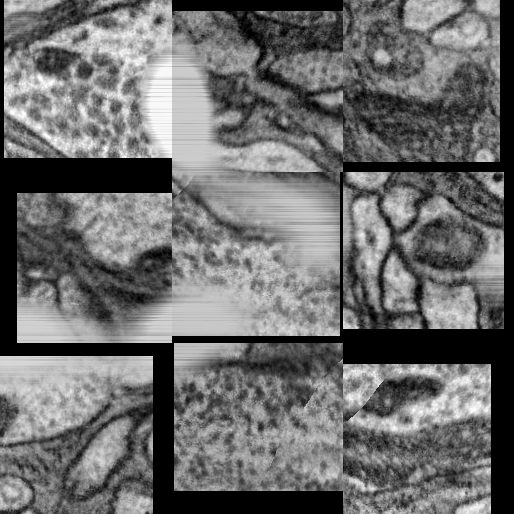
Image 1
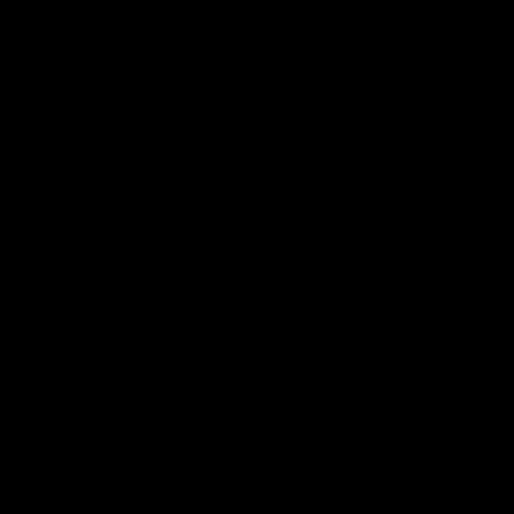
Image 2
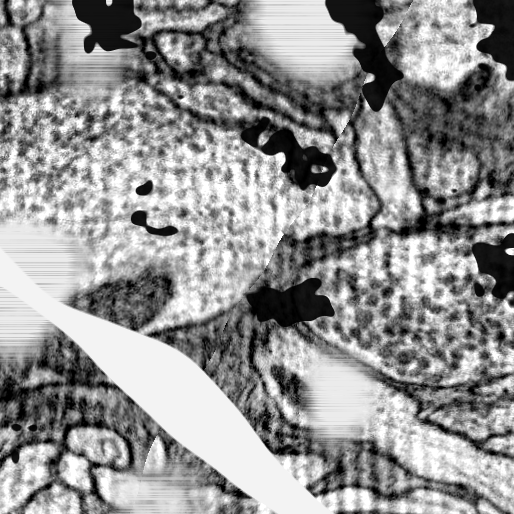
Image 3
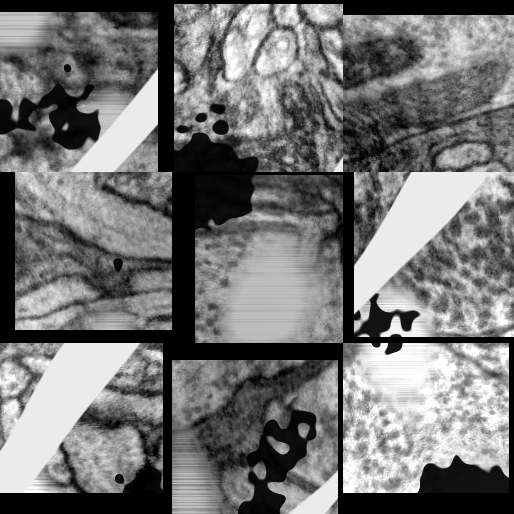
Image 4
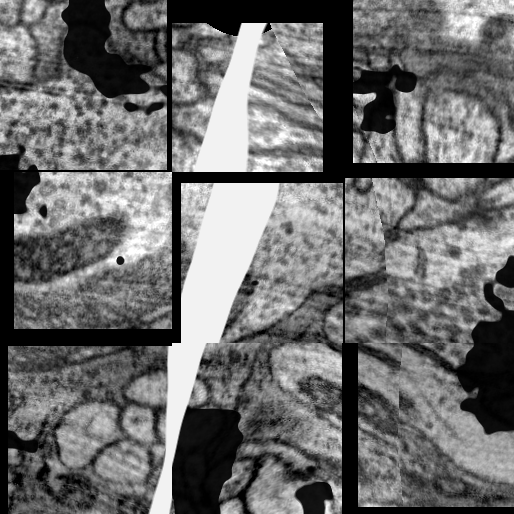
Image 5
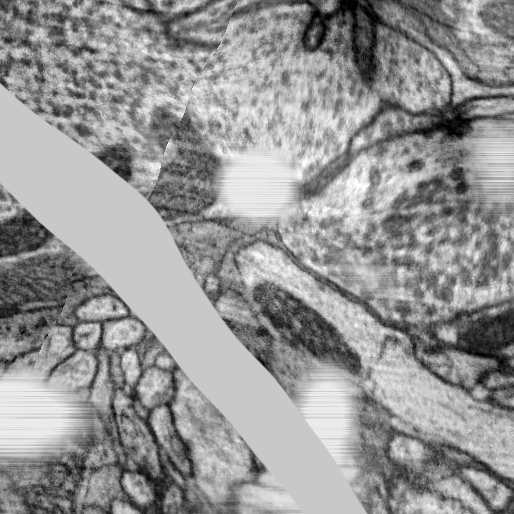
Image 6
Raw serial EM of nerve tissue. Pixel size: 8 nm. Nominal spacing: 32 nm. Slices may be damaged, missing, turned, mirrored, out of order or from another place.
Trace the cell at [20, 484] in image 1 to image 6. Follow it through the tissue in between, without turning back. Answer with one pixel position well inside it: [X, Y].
[99, 308]

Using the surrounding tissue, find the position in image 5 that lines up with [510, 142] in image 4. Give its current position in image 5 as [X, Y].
[233, 377]

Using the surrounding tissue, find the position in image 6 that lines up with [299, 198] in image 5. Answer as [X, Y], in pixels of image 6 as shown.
[231, 79]

